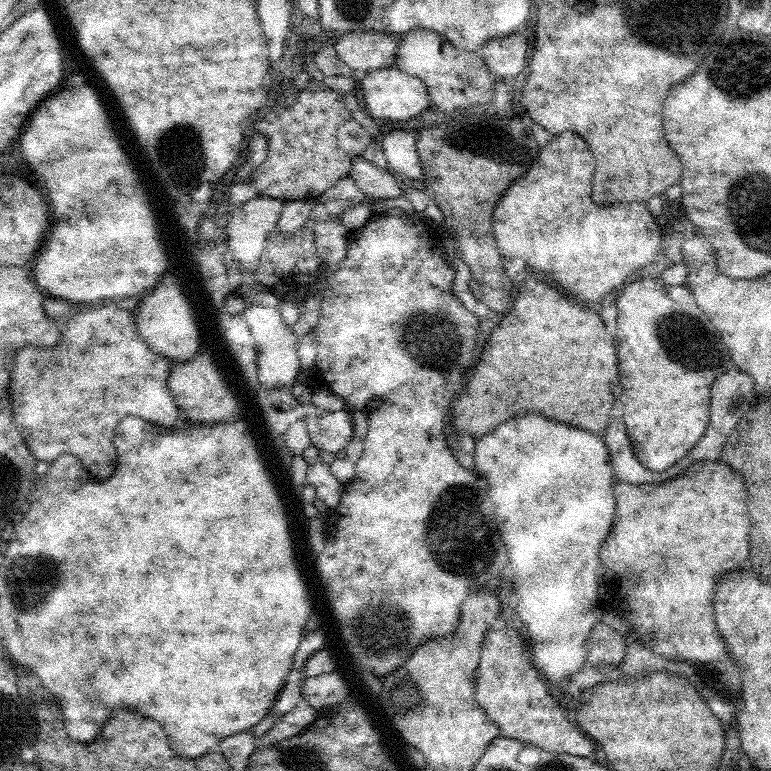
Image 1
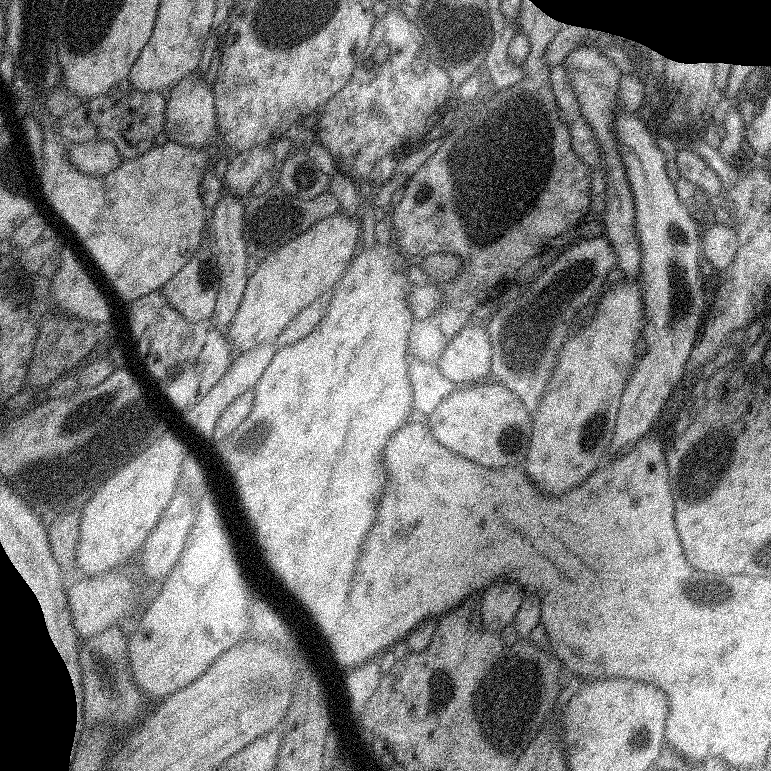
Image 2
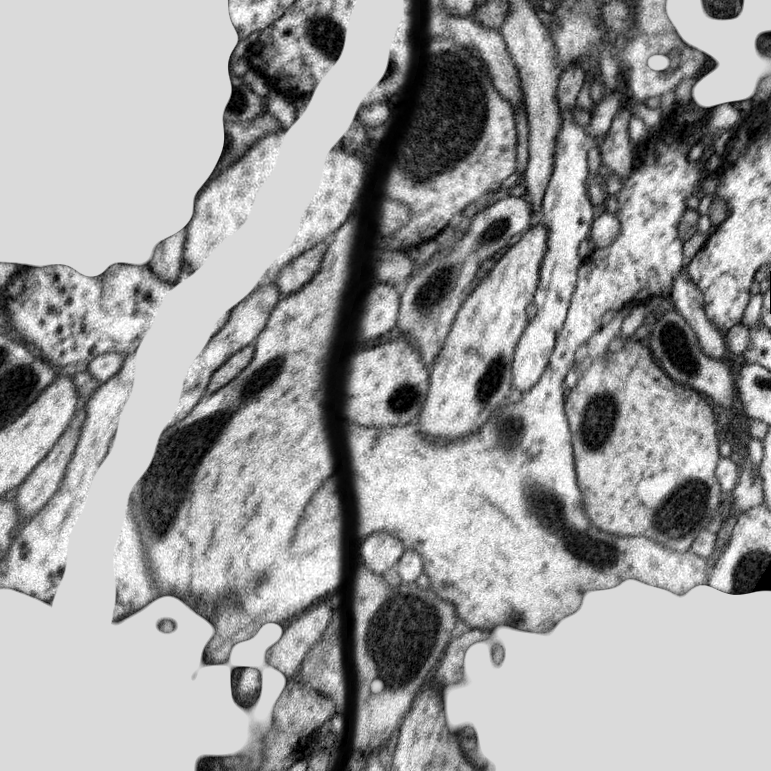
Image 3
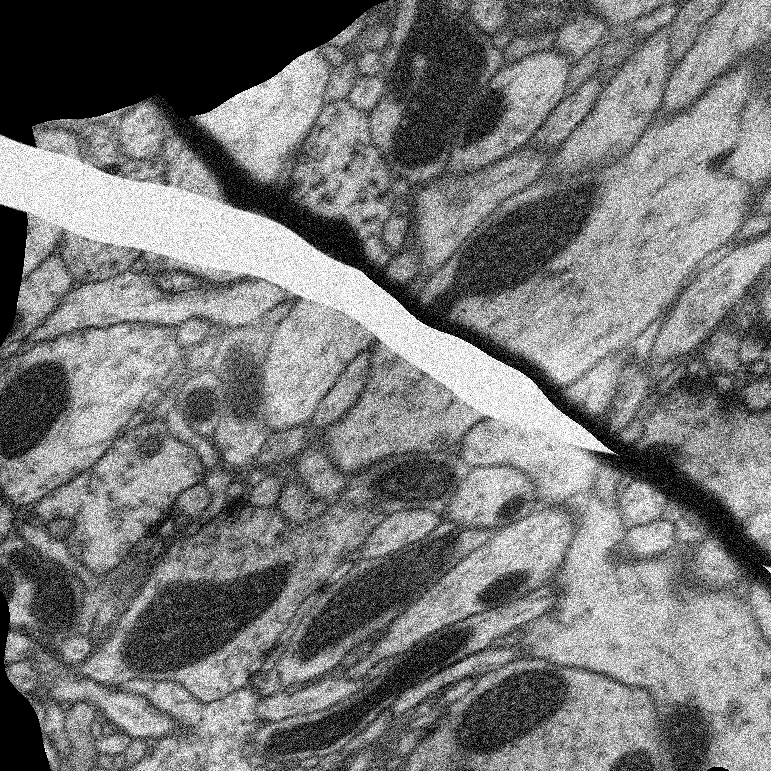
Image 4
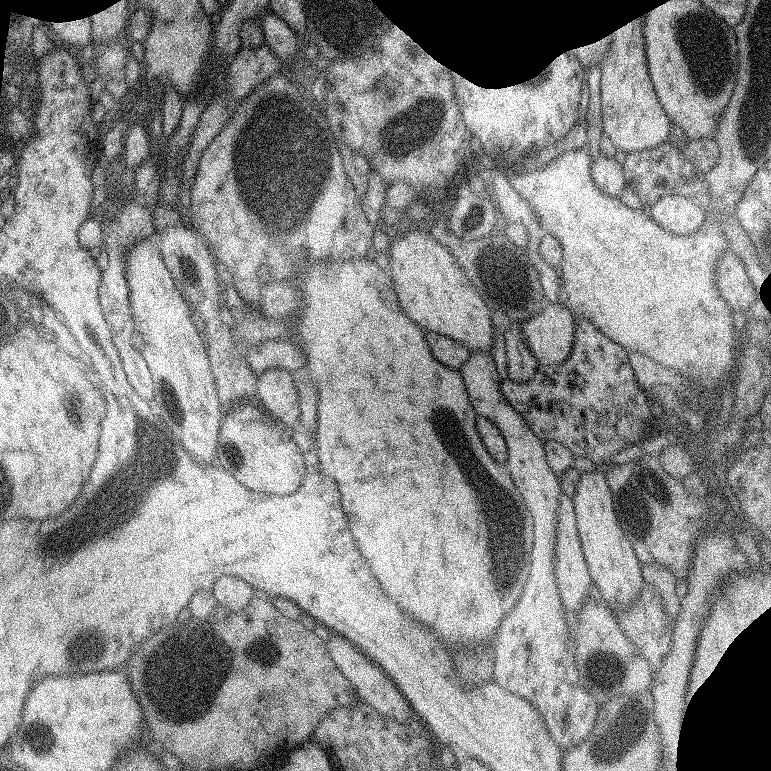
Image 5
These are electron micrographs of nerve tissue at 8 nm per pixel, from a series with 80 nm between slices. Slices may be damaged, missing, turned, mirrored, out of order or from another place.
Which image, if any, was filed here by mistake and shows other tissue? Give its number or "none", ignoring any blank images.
1

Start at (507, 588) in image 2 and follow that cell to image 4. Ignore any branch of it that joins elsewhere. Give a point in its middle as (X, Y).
(643, 502)

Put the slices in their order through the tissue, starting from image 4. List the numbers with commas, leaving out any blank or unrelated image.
4, 2, 3, 5

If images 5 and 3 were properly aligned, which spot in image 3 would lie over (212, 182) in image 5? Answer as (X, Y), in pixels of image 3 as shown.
(500, 147)

